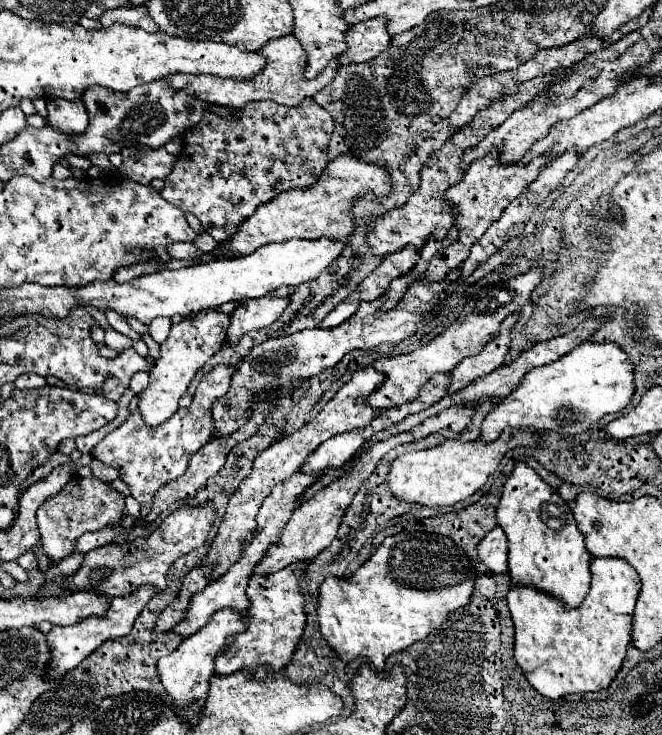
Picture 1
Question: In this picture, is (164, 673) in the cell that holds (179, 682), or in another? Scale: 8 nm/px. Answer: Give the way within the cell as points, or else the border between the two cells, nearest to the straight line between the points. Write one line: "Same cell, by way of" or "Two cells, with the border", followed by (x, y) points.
Same cell, by way of (174, 674)

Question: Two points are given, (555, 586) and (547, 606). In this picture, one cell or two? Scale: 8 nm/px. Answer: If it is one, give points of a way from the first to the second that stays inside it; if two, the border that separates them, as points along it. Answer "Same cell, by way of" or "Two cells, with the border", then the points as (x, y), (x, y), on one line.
Two cells, with the border (526, 587), (547, 592), (547, 595), (559, 599), (566, 608), (576, 609), (577, 607)

